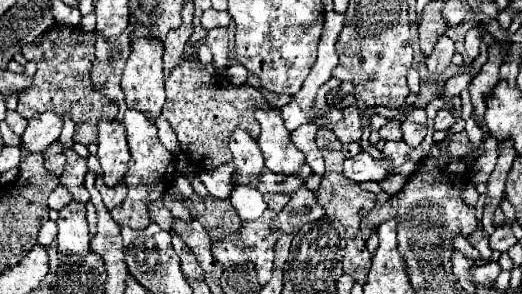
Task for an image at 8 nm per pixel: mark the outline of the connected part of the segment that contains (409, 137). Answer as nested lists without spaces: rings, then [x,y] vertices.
[[[404,121],[402,123],[402,133],[404,133],[404,141],[410,147],[416,147],[424,139],[424,135],[426,135],[426,125],[412,123],[412,121]]]

